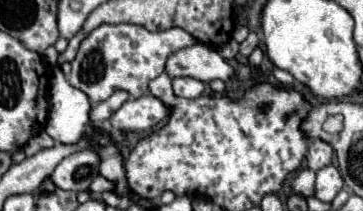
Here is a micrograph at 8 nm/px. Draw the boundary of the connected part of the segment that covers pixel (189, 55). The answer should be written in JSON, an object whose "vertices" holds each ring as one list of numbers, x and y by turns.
{"vertices":[[202,42,174,52,166,62,166,72,170,78,190,76,202,82,210,82,216,78,226,82,234,78,234,68,214,48]]}

